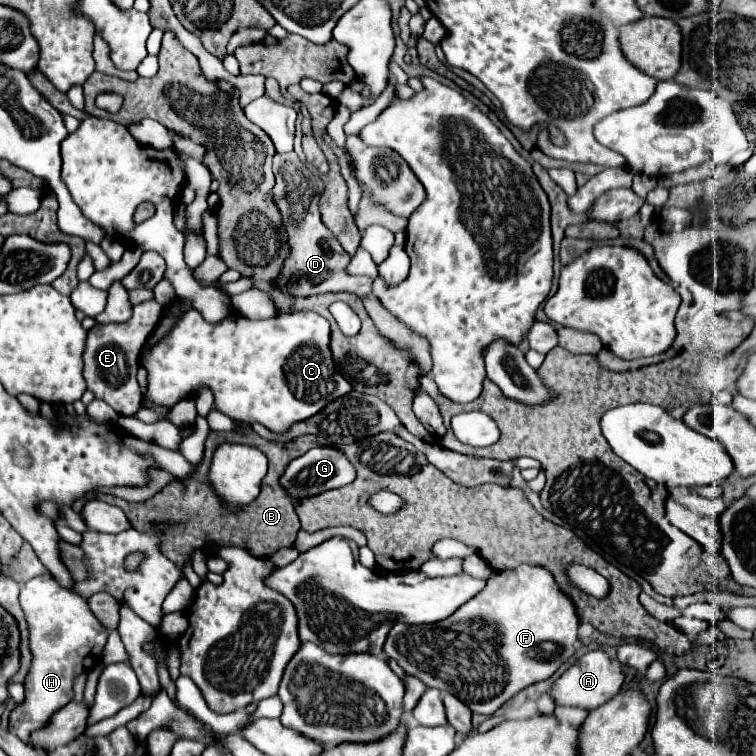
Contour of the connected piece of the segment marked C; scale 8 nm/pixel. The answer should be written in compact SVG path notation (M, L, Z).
M191 309L183 313L171 331L149 349L145 359L141 359L141 365L147 369L143 407L171 409L179 401L193 397L201 387L207 387L215 397L213 409L221 411L223 415L249 425L261 423L275 433L285 433L291 425L317 415L327 403L353 391L353 385L335 367L329 339L331 325L315 311L289 311L277 313L271 319L253 321L231 309L223 321L209 323L197 309Z

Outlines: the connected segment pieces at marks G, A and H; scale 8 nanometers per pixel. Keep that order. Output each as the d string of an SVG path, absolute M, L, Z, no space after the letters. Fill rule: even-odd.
M313 447L309 449L305 455L293 459L285 471L285 475L281 477L281 485L285 487L285 491L295 499L303 499L303 497L311 497L329 489L337 489L343 485L353 483L357 477L357 471L353 467L353 463L335 447Z
M597 649L577 659L577 663L571 665L551 687L551 695L555 697L557 705L577 705L577 707L585 707L591 711L603 705L605 701L609 701L613 695L617 695L623 685L623 679L625 679L625 673L621 669L613 671L609 655L603 649Z
M51 573L37 575L33 579L29 579L27 583L23 583L21 591L19 591L19 605L23 609L23 615L25 615L25 621L27 621L27 627L29 627L29 649L31 649L33 661L31 661L31 669L29 669L25 681L23 681L25 701L17 703L15 709L11 711L7 731L15 733L23 743L33 747L31 733L43 729L49 723L51 715L55 711L59 711L61 707L65 707L73 699L75 677L83 671L91 671L101 661L109 631L99 623L99 619L95 619L87 601L81 595L75 595L75 593L63 589L61 585L57 585L57 581L53 579Z

